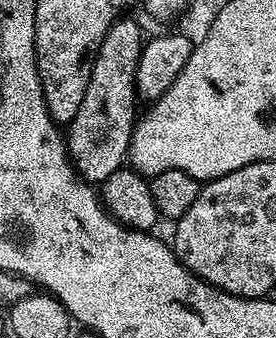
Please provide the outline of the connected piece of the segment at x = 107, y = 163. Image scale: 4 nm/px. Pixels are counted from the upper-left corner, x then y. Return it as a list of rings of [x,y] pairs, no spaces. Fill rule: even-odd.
[[[127,18],[116,19],[114,25],[105,33],[99,51],[95,54],[93,69],[89,73],[89,85],[85,85],[85,98],[77,108],[77,117],[73,117],[73,121],[65,131],[67,153],[71,157],[71,163],[78,175],[92,185],[102,185],[106,179],[113,177],[113,173],[117,173],[119,167],[128,162],[131,133],[137,122],[135,74],[139,64],[139,54],[145,49],[145,43],[143,43],[142,25],[135,19]]]

